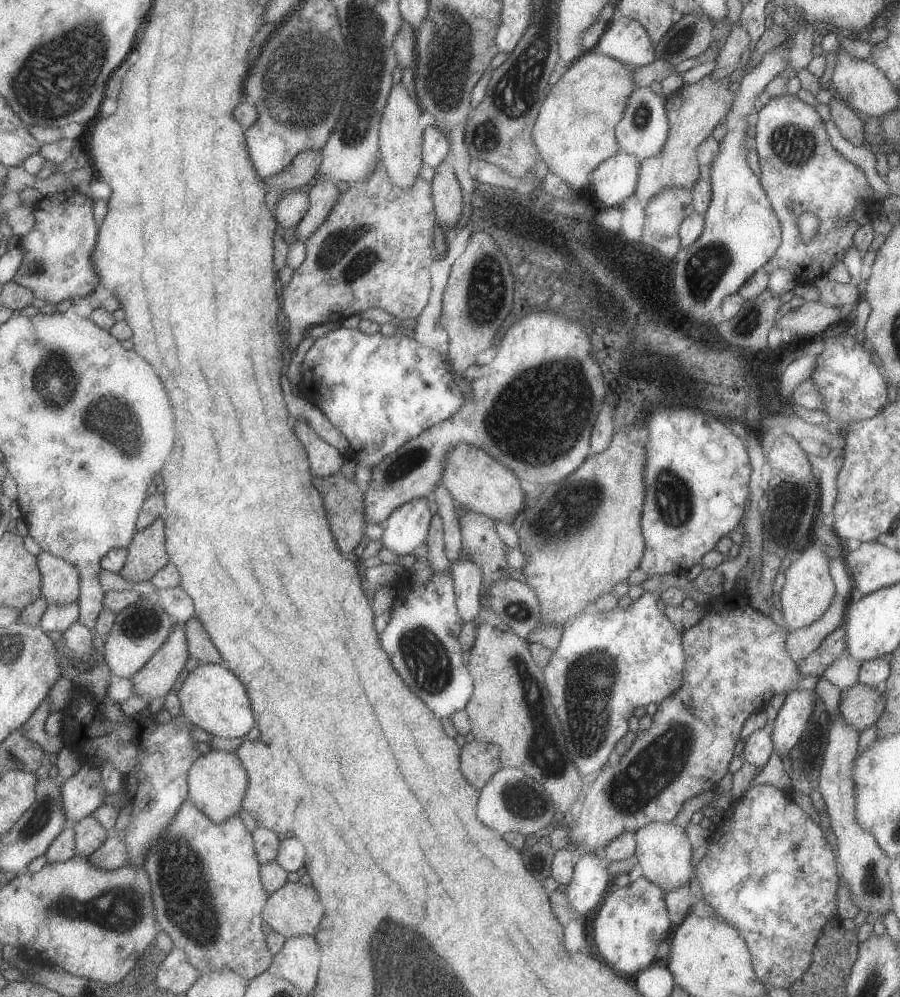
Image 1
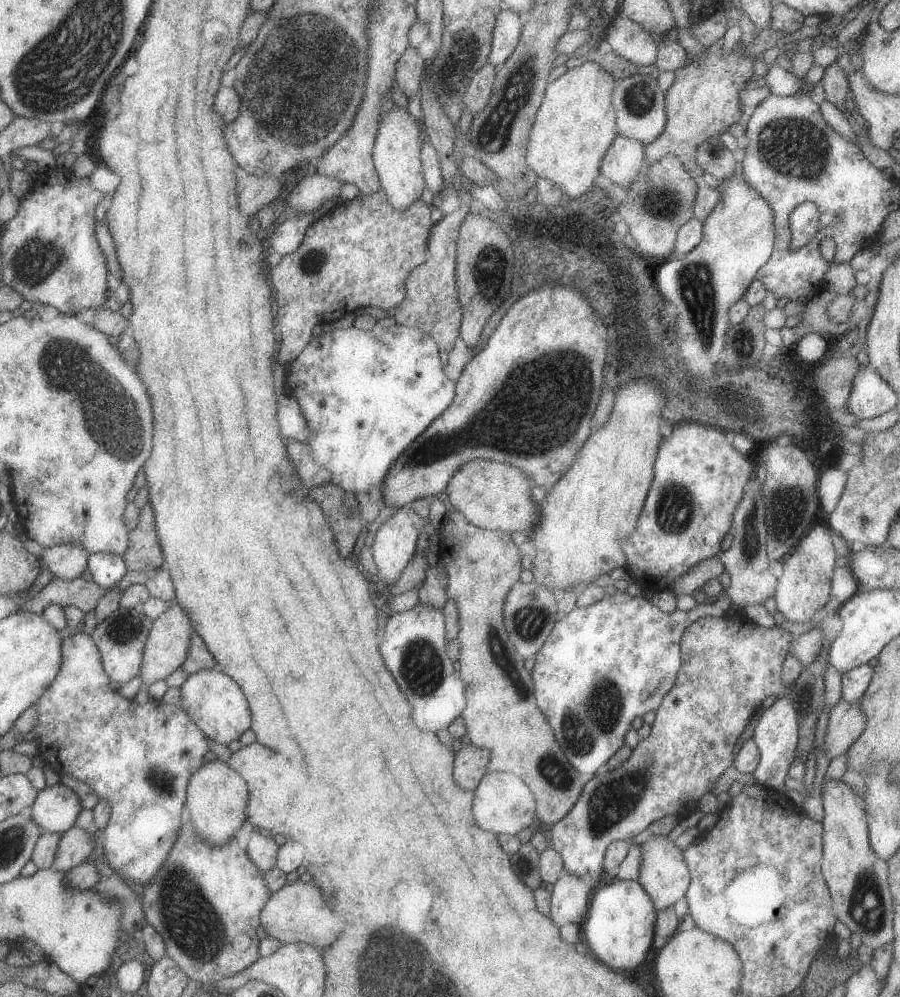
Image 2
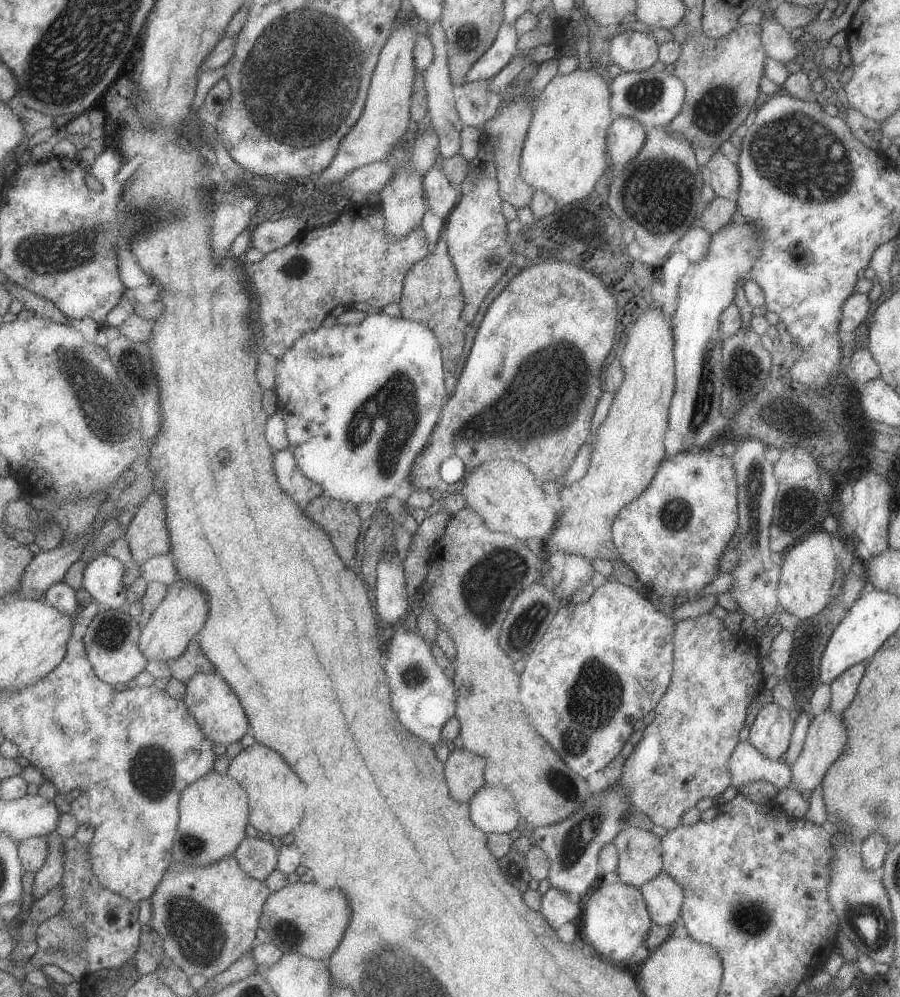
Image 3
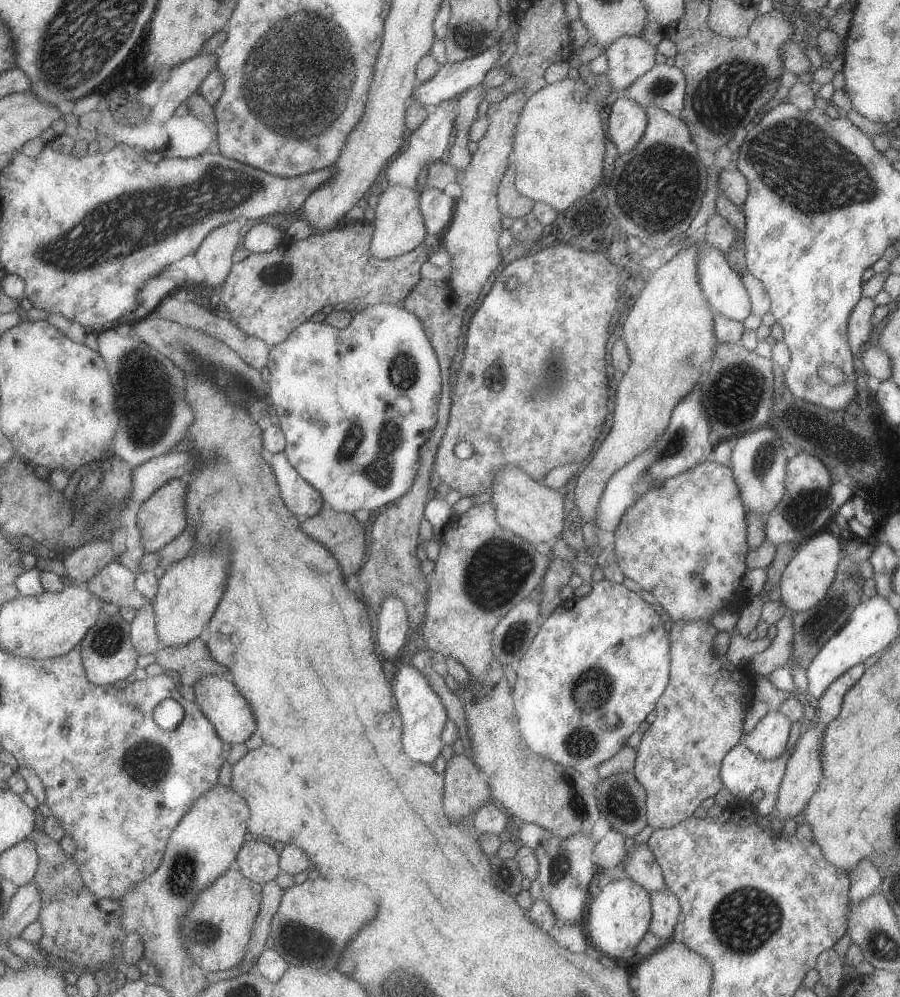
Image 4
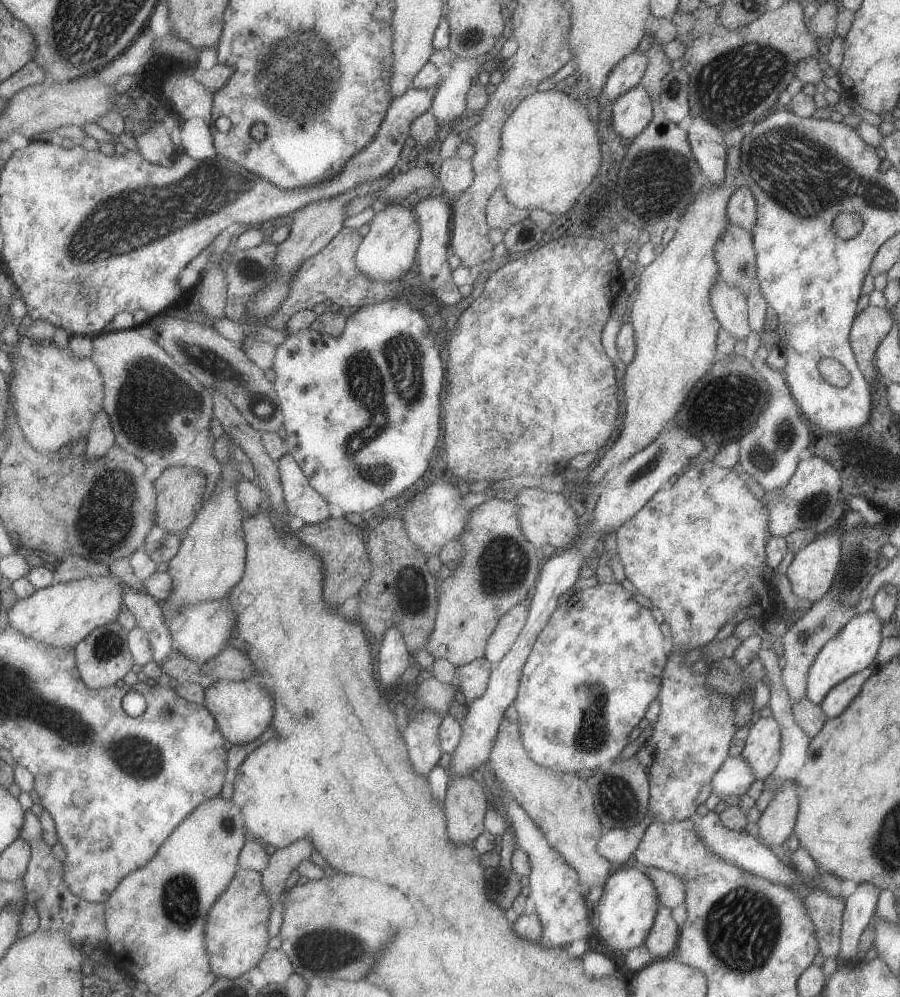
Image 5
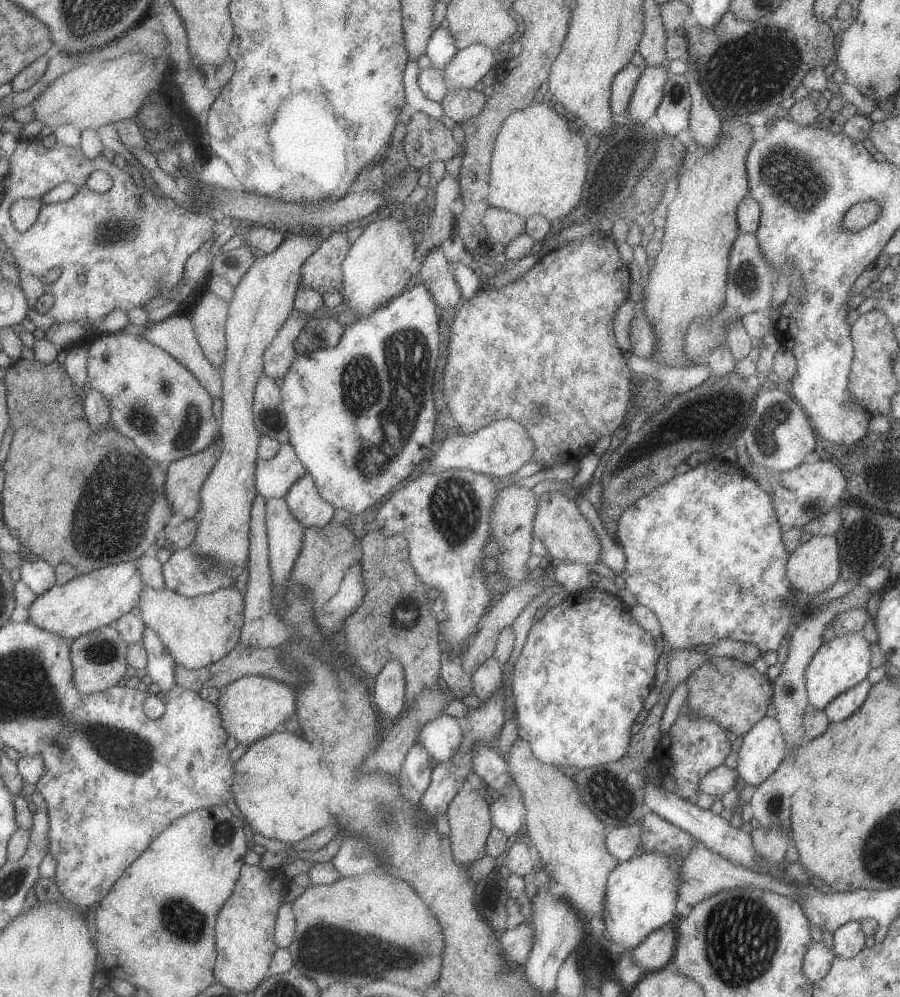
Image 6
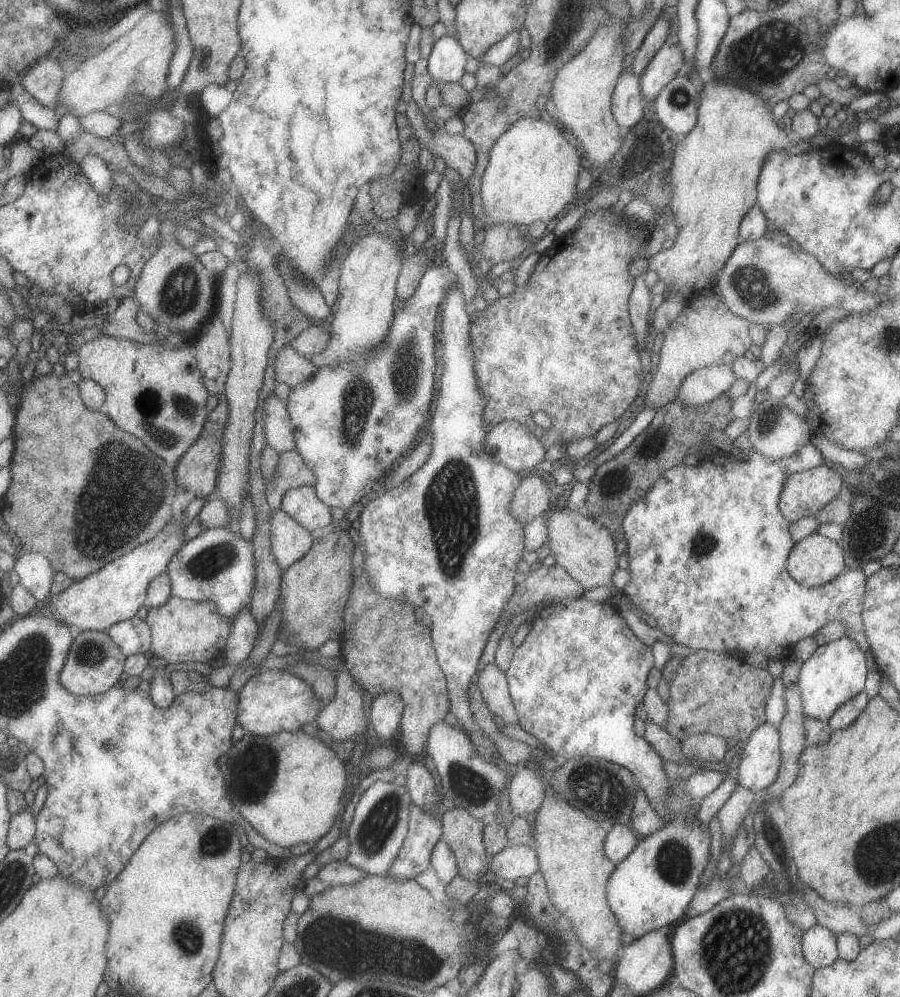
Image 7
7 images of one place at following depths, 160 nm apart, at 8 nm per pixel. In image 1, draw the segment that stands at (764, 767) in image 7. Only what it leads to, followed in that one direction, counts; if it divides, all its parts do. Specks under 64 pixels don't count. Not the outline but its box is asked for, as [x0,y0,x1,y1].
[771,690,817,758]

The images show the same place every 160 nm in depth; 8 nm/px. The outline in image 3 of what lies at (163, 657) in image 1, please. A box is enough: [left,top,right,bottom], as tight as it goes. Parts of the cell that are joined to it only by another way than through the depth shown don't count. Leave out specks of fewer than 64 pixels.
[139,579,209,663]

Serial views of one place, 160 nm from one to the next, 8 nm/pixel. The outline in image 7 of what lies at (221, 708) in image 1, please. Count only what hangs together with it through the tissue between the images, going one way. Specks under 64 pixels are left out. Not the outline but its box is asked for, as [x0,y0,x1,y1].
[237,668,322,736]

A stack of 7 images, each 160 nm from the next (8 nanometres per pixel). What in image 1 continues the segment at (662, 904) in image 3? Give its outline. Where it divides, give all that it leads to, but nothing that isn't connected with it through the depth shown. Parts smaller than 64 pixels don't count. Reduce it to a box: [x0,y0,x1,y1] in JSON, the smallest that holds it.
[635,822,693,892]

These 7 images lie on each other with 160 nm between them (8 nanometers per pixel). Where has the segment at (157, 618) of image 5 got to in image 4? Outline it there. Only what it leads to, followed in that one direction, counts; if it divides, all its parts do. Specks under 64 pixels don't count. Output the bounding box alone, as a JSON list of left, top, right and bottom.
[86,561,146,610]

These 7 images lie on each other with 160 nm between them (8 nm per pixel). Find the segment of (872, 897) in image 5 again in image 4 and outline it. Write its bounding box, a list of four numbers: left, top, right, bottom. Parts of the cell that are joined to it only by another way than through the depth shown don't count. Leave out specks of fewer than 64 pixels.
[849,858,883,903]

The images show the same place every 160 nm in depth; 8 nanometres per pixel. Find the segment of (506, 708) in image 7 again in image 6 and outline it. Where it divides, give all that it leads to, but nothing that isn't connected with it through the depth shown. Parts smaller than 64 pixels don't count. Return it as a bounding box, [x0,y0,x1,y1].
[472,656,503,702]

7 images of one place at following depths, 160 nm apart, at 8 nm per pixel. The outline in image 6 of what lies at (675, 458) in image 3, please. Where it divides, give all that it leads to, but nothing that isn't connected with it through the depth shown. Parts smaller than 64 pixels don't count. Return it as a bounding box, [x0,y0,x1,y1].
[616,458,822,688]

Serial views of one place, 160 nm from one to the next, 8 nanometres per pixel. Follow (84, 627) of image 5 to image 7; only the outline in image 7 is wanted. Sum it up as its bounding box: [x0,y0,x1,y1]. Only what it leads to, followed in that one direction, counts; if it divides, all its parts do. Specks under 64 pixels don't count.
[47,520,186,633]

